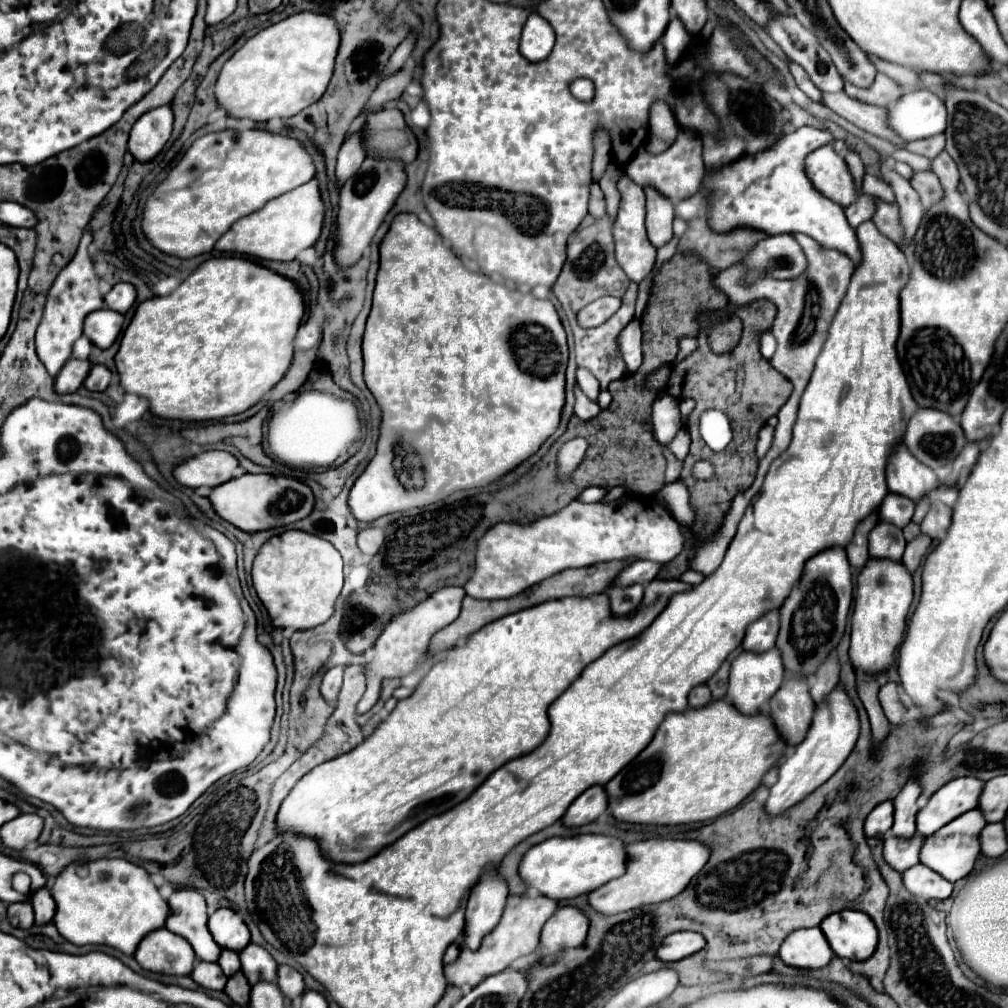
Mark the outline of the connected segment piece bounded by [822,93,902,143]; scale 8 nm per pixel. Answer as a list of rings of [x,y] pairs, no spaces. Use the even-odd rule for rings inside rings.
[[[824,93],[822,103],[828,105],[834,113],[842,115],[844,119],[848,119],[850,123],[854,123],[860,129],[874,133],[882,139],[888,139],[892,143],[902,143],[902,139],[894,139],[894,133],[888,131],[886,121],[882,121],[882,113],[886,115],[886,109],[870,107],[866,103],[860,103],[852,97],[848,97],[846,93]]]

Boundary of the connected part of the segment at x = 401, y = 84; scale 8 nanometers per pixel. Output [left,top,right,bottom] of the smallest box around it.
[366,69,412,109]

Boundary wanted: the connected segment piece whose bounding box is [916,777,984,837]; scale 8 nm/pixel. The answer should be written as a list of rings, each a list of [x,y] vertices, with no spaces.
[[[960,777],[940,787],[924,809],[916,815],[916,831],[922,837],[936,833],[940,827],[960,817],[962,813],[978,805],[978,797],[984,783],[970,777]]]

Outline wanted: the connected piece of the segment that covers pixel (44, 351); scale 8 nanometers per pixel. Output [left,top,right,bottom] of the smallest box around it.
[36,225,104,377]

